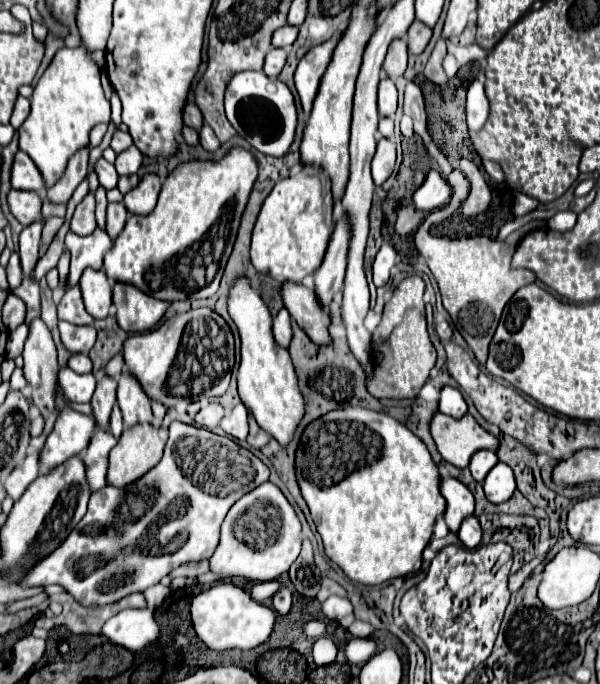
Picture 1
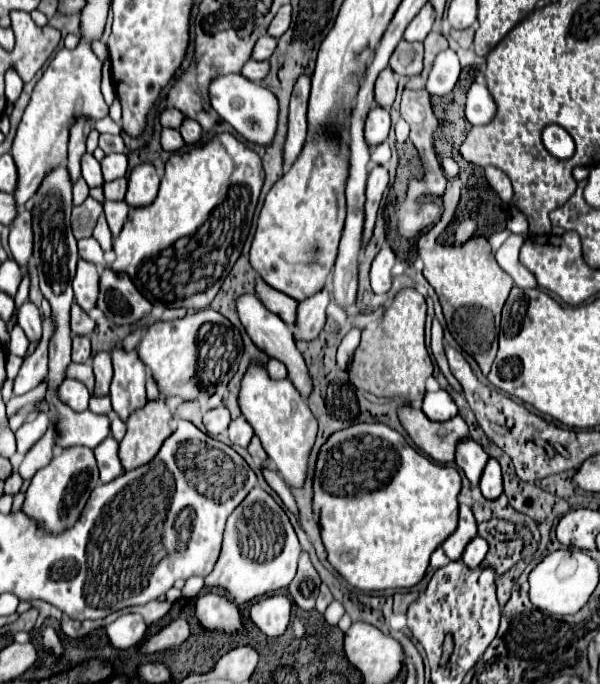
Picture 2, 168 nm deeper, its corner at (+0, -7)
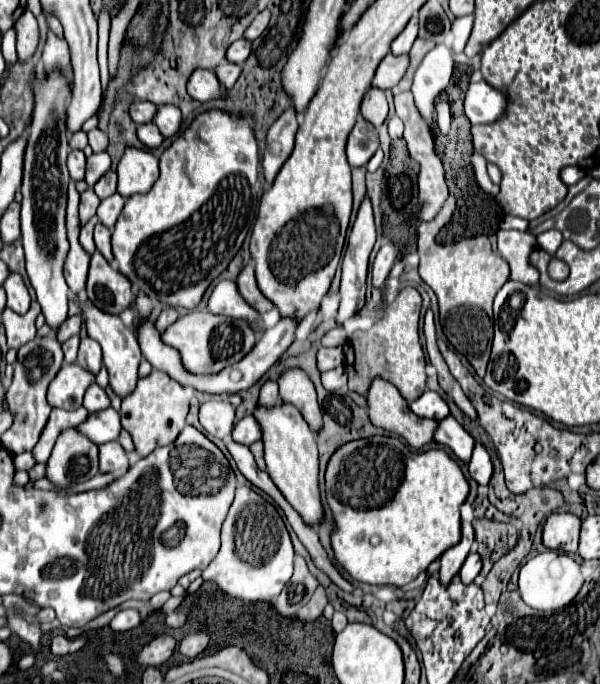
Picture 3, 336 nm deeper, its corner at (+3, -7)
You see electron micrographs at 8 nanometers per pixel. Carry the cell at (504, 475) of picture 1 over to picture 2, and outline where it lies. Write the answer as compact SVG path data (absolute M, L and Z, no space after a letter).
M492 457L488 459L488 463L482 471L480 489L482 489L482 495L486 499L498 499L502 495L502 471L500 471L498 461Z

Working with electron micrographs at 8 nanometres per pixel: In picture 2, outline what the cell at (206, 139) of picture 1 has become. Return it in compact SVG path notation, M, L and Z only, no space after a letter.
M184 117L184 123L180 125L180 135L182 135L182 139L184 139L188 145L194 145L194 143L198 143L200 137L202 137L202 127L200 127L196 121Z

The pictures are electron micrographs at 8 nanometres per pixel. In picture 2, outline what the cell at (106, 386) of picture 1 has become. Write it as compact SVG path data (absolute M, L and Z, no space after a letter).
M100 351L92 357L92 369L96 375L96 387L94 387L94 395L108 395L110 389L110 381L112 381L112 363L110 363L110 355L106 351Z

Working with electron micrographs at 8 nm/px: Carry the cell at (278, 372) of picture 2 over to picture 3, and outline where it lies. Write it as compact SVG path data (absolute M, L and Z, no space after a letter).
M269 379L269 381L265 381L263 383L263 387L261 387L261 395L259 395L259 403L261 405L273 405L273 403L277 403L277 399L279 399L279 389L277 389L277 381L275 379Z

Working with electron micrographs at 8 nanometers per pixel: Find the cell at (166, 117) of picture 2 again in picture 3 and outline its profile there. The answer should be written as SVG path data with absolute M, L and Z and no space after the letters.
M139 101L139 103L133 103L131 105L131 119L137 123L137 125L143 125L143 123L153 123L153 117L157 113L157 105L149 103L149 101Z

